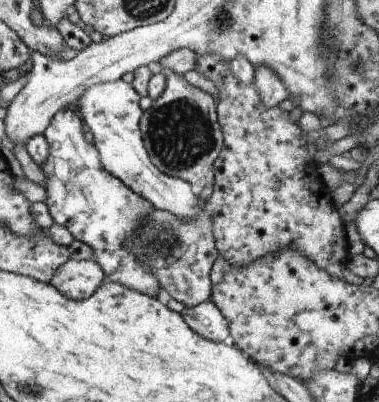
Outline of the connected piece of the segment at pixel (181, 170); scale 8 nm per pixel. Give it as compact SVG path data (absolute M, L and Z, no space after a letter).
M162 70L167 76L163 95L144 111L140 121L143 139L151 161L167 175L184 179L197 189L214 187L216 162L225 147L225 135L216 101L184 75Z

